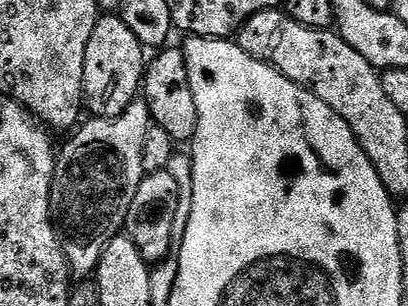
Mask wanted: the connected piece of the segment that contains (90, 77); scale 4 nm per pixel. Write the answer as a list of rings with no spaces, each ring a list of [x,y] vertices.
[[[103,16],[93,28],[93,36],[89,36],[89,44],[85,48],[85,76],[83,77],[83,100],[85,110],[91,118],[116,118],[129,108],[131,102],[140,97],[145,73],[145,47],[139,43],[137,36],[129,32],[122,17]]]

